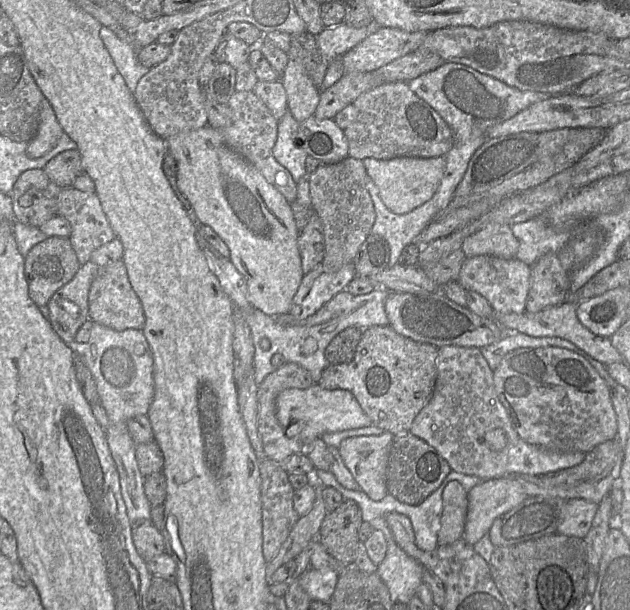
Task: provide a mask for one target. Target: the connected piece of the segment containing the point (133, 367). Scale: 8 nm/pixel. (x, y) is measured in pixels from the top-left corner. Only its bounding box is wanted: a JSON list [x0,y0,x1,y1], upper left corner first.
[65,322,154,526]

